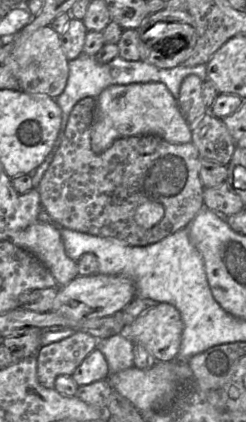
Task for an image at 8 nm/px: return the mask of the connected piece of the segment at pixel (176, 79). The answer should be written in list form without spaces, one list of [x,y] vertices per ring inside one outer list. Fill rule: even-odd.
[[[85,53],[80,54],[77,58],[68,61],[68,80],[63,92],[55,98],[57,105],[62,111],[61,126],[57,134],[56,140],[45,157],[44,161],[32,173],[32,186],[37,188],[40,180],[53,160],[53,157],[61,143],[64,135],[64,130],[68,122],[69,114],[74,105],[85,97],[97,98],[100,93],[111,85],[128,85],[132,83],[149,83],[160,82],[167,86],[173,97],[177,100],[180,94],[180,87],[183,80],[190,74],[198,75],[203,82],[207,80],[206,64],[197,65],[195,67],[187,67],[179,65],[171,69],[163,69],[151,65],[143,61],[127,61],[119,56],[115,57],[109,63],[100,64],[94,56]]]

